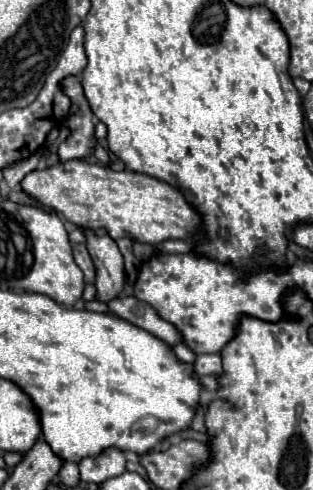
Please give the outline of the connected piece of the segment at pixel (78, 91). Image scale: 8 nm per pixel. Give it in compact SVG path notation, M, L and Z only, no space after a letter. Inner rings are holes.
M67 78L63 82L65 94L73 98L73 106L69 112L69 118L65 120L65 126L71 128L71 136L59 144L59 160L73 160L73 158L85 158L91 154L95 138L93 138L93 112L83 96L83 88L77 78Z

